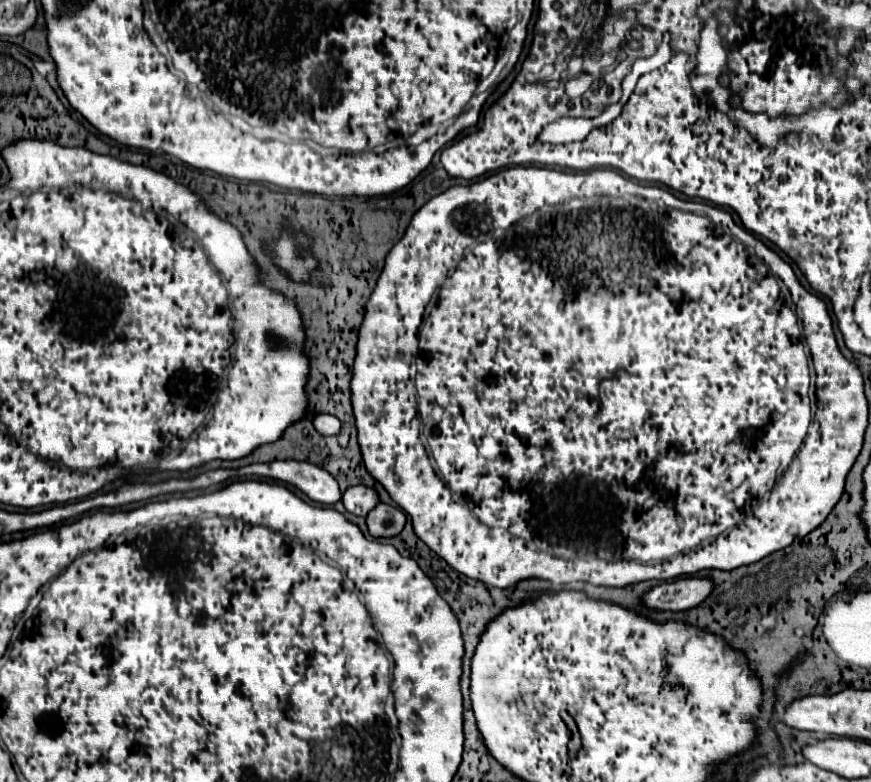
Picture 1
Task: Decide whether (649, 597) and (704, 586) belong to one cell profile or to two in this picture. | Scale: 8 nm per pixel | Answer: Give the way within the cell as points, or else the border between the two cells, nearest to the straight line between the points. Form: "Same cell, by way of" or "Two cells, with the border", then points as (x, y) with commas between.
Same cell, by way of (659, 604), (690, 601)

